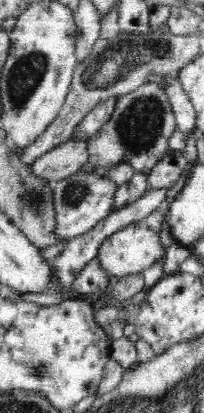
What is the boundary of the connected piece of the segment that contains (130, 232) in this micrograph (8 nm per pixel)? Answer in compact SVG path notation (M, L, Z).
M141 219L137 222L130 222L127 226L110 234L103 242L98 254L101 255L105 269L111 271L115 277L122 277L143 272L143 270L159 264L165 258L167 249L168 246L163 243L160 229L151 227L149 223L145 222L145 219Z

